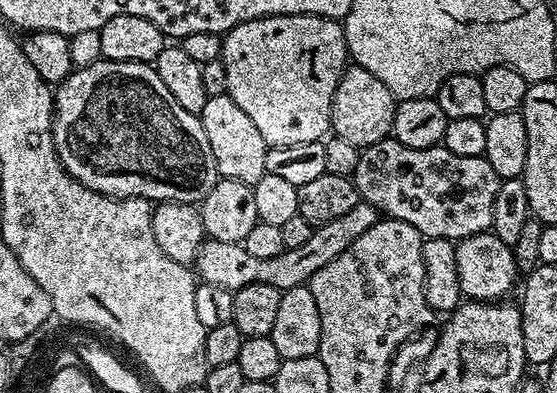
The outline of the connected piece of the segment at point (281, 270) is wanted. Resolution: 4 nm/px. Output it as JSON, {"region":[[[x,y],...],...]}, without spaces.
{"region":[[[361,202],[350,209],[343,217],[335,221],[326,221],[326,225],[315,228],[310,241],[305,241],[299,249],[284,249],[278,257],[254,257],[246,253],[243,243],[230,241],[214,241],[205,238],[200,251],[196,254],[194,271],[203,282],[210,285],[222,285],[222,289],[230,289],[235,293],[246,285],[261,283],[274,285],[280,292],[289,291],[292,287],[302,287],[311,284],[314,273],[322,269],[322,265],[330,265],[338,253],[346,253],[366,229],[370,229],[378,222],[378,212],[369,203]]]}

